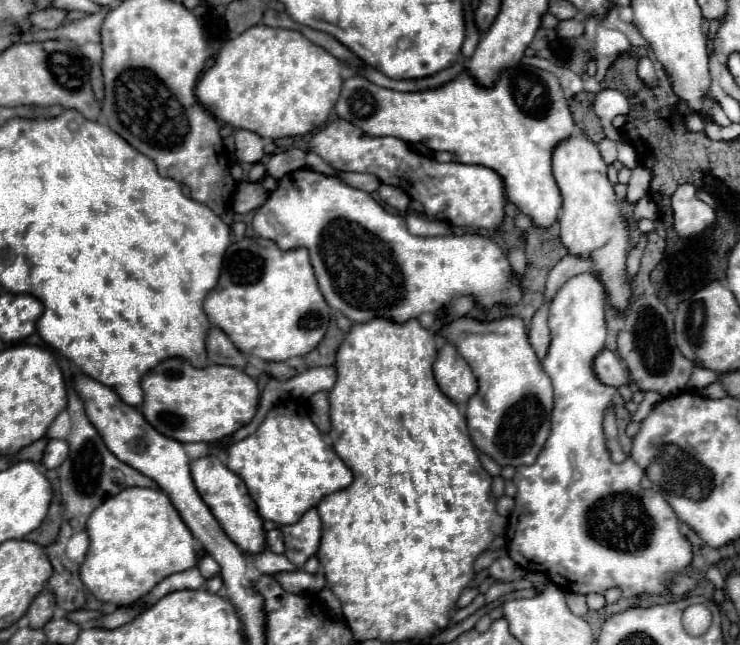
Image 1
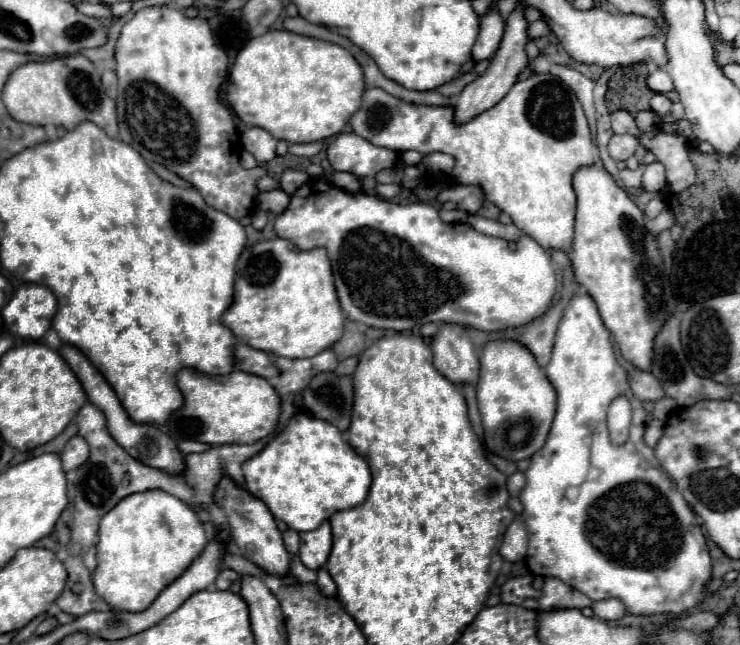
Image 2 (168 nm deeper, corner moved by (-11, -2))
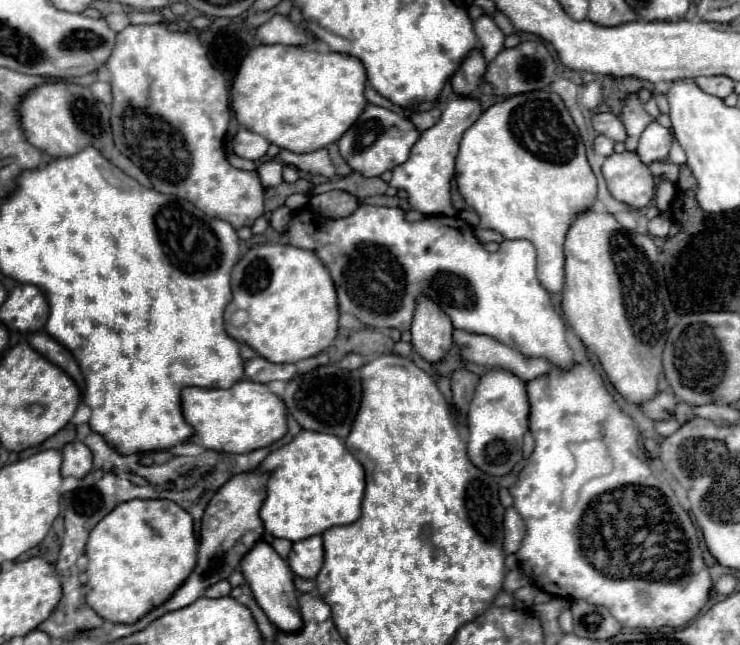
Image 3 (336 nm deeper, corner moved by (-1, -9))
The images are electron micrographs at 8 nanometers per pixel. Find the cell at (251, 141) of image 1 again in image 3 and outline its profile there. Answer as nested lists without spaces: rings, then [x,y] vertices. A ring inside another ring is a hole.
[[[240,128],[234,138],[234,154],[238,154],[240,158],[246,158],[246,160],[252,160],[252,162],[264,158],[268,146],[270,144],[262,136],[258,136],[250,130],[244,130],[244,128]]]

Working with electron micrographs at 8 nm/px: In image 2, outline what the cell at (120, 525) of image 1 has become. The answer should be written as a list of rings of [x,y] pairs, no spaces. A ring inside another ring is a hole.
[[[154,489],[124,497],[100,521],[98,567],[92,573],[96,593],[118,611],[144,611],[156,595],[176,581],[208,545],[196,511],[184,501]]]

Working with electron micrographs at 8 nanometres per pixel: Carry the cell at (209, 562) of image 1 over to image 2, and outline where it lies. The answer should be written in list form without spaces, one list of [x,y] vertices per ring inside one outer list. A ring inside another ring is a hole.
[[[222,569],[218,579],[216,579],[216,587],[218,589],[230,589],[230,585],[238,579],[238,573],[232,571],[232,569]]]

